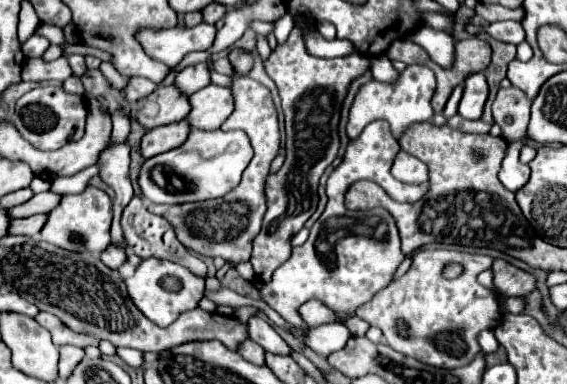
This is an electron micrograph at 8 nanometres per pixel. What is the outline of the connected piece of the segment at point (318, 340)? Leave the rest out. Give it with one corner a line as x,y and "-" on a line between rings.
332,323
332,325
322,325
316,329
310,329
306,335
306,345
312,351
326,357
326,355
342,349
346,345
348,337
350,337
350,331
346,325

